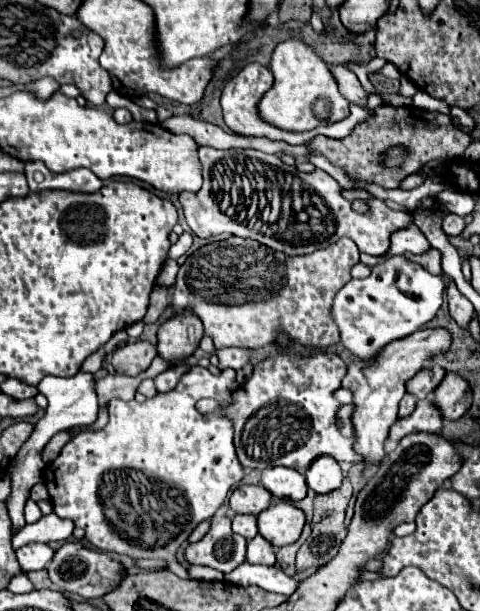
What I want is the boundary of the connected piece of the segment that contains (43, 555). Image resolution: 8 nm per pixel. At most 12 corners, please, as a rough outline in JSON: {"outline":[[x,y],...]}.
{"outline":[[28,543],[16,551],[24,571],[46,569],[54,549]]}

